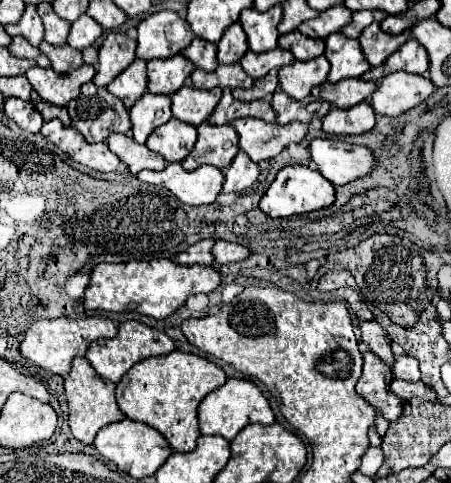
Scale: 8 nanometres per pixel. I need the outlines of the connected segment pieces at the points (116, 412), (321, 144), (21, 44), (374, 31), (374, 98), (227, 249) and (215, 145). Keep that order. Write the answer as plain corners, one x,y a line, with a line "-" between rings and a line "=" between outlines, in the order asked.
75,357
71,373
65,379
65,395
69,403
69,427
81,443
93,443
97,431
109,423
125,419
125,413
115,403
115,383
101,379
85,357
=
317,137
309,143
309,153
317,171
333,185
345,185
373,169
373,155
361,145
=
13,37
13,43
9,45
9,51
15,57
25,57
25,59
33,59
39,67
49,67
49,59
33,45
29,45
23,37
=
371,23
359,37
359,43
363,47
363,55
369,61
371,67
381,65
391,53
395,53
405,41
409,39
409,31
403,31
399,35
383,33
379,23
=
395,71
379,81
379,87
371,95
371,107
377,115
397,117
433,93
435,85
423,75
411,75
=
217,241
213,247
213,257
219,265
229,265
235,261
245,261
249,257
249,249
229,241
=
201,123
197,131
199,139
193,151
181,161
181,167
185,171
195,171
201,165
213,165
217,169
229,167
229,163
239,151
237,133
233,131
233,127
231,125
215,127
209,123

